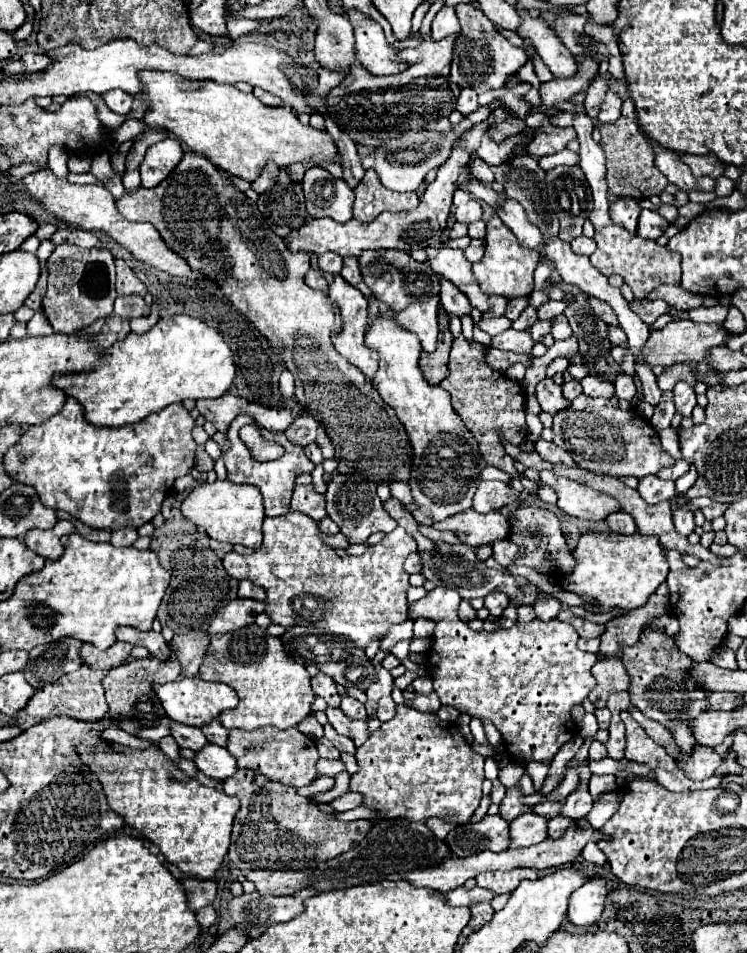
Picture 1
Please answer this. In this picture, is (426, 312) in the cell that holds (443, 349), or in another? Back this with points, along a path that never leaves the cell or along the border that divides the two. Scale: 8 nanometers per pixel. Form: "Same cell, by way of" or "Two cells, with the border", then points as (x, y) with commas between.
Two cells, with the border (423, 350), (427, 352), (434, 352), (436, 350), (437, 336), (439, 333), (439, 319), (437, 306), (440, 303)

